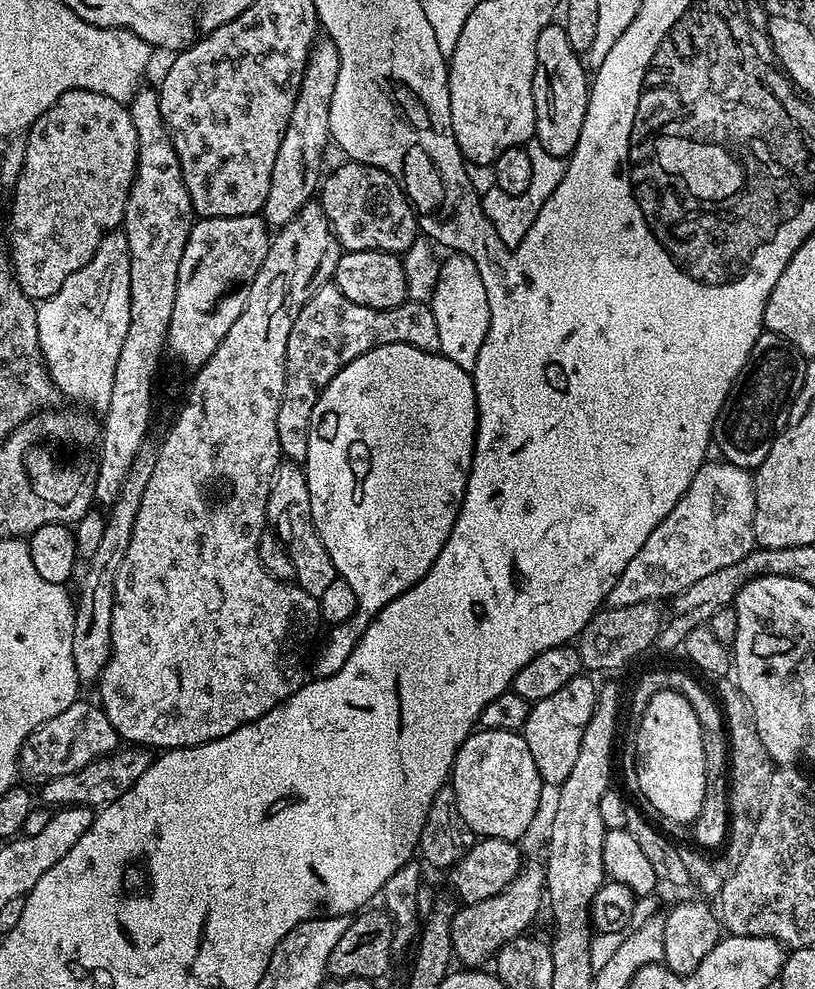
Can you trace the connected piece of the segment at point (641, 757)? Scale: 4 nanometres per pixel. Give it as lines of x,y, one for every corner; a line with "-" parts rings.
660,688
648,701
644,704
644,713
640,716
640,729
636,732
636,784
640,787
640,792
644,795
644,800
657,812
660,816
665,816
668,820
673,820
676,824
691,825
693,820
698,818
698,814
702,810
702,802
706,798
706,750
702,742
702,726
698,722
698,714
694,714
694,706
690,706
690,702
686,702
686,698
682,698
682,694
678,694
669,688

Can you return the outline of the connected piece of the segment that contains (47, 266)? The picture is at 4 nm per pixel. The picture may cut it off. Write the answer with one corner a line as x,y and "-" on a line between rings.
70,90
54,102
42,115
32,123
28,129
28,145
26,146
26,162
22,174
18,178
16,187
11,189
12,209
8,212
8,240
6,240
7,251
10,253
11,271
16,277
17,286
29,297
39,302
58,294
62,290
62,282
74,274
74,270
82,270
90,258
98,250
100,240
106,232
115,232
123,225
124,211
128,201
128,192
132,189
132,183
136,177
136,163
138,162
138,134
134,130
134,118
127,103
106,98
106,94
98,94
94,90

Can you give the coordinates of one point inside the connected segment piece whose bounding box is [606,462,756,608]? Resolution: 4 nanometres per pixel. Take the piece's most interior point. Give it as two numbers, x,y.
711,526

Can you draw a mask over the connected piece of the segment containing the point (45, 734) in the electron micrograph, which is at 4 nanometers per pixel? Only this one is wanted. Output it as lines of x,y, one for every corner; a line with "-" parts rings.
78,698
62,714
54,714
42,726
38,726
26,738
20,747
20,772
32,780
45,782
73,774
82,770
90,762
110,755
121,747
120,735
110,726
110,718
106,718
99,703
87,704
84,698

